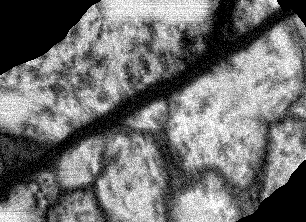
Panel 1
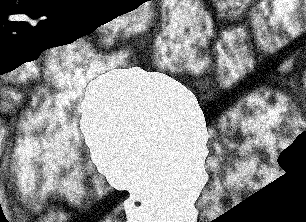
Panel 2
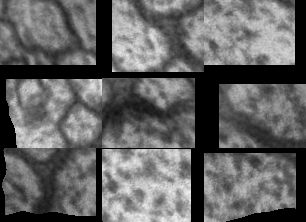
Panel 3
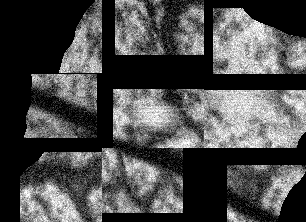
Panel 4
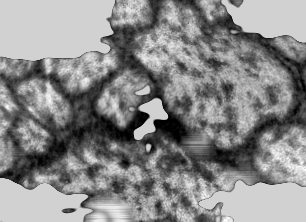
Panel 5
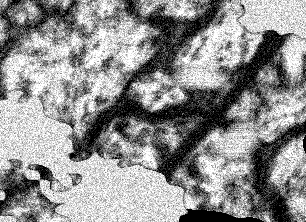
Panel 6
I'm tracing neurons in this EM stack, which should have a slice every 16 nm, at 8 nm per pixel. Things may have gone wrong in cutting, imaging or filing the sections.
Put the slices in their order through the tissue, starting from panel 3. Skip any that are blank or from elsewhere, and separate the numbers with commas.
3, 4, 5, 6, 1, 2

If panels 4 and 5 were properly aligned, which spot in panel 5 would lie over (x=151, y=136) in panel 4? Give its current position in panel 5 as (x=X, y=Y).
(x=128, y=139)

